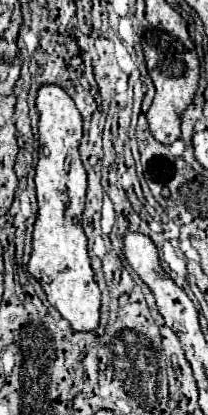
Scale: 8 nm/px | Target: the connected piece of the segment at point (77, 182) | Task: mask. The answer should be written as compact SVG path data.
M41 86L37 92L37 110L39 110L39 164L35 174L37 186L37 204L39 214L33 230L33 252L29 260L29 272L41 282L47 300L59 310L59 314L71 324L73 330L93 332L99 326L99 310L101 310L101 290L93 280L93 268L87 254L87 236L81 228L81 214L85 208L85 192L87 192L87 172L79 158L79 142L83 136L83 118L77 110L73 98L59 86Z

